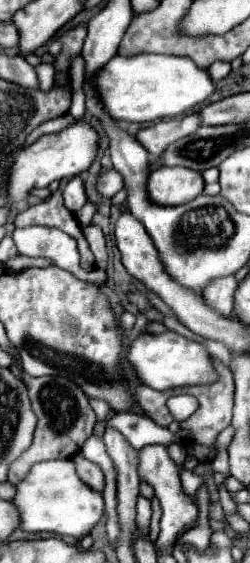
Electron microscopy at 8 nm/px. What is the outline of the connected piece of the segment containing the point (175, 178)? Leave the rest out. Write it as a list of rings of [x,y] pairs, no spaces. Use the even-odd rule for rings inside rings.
[[[158,168],[148,176],[146,194],[154,204],[180,206],[202,194],[204,180],[196,170]]]

